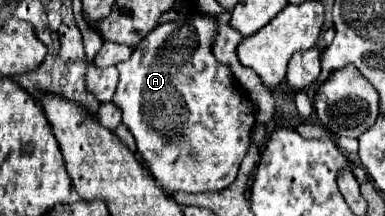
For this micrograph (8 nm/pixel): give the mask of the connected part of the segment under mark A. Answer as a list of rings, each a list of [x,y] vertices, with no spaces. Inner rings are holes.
[[[189,16],[183,22],[159,24],[133,50],[127,62],[117,64],[119,86],[113,96],[123,112],[123,124],[131,130],[137,144],[137,156],[147,164],[159,188],[171,196],[173,192],[199,194],[223,190],[235,182],[241,160],[251,144],[255,124],[255,106],[233,80],[229,66],[219,64],[211,52],[215,36],[213,20],[205,16]]]

